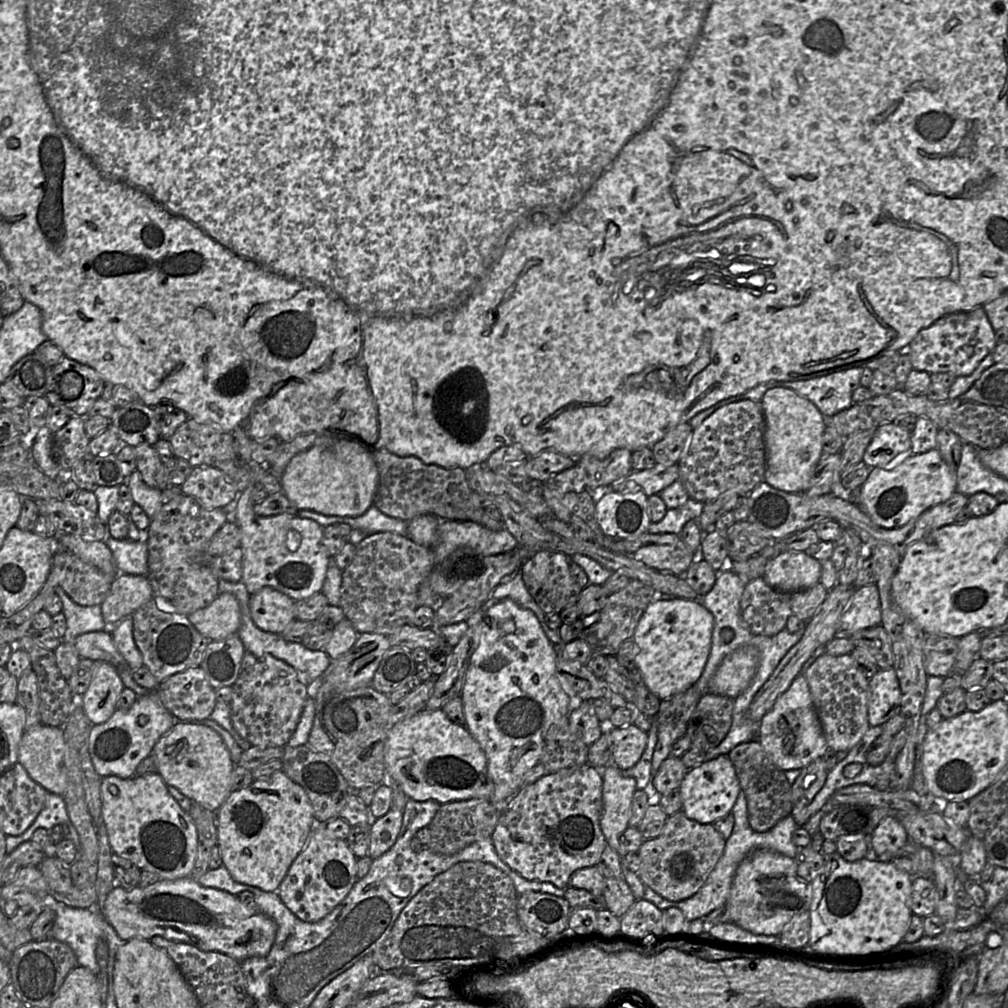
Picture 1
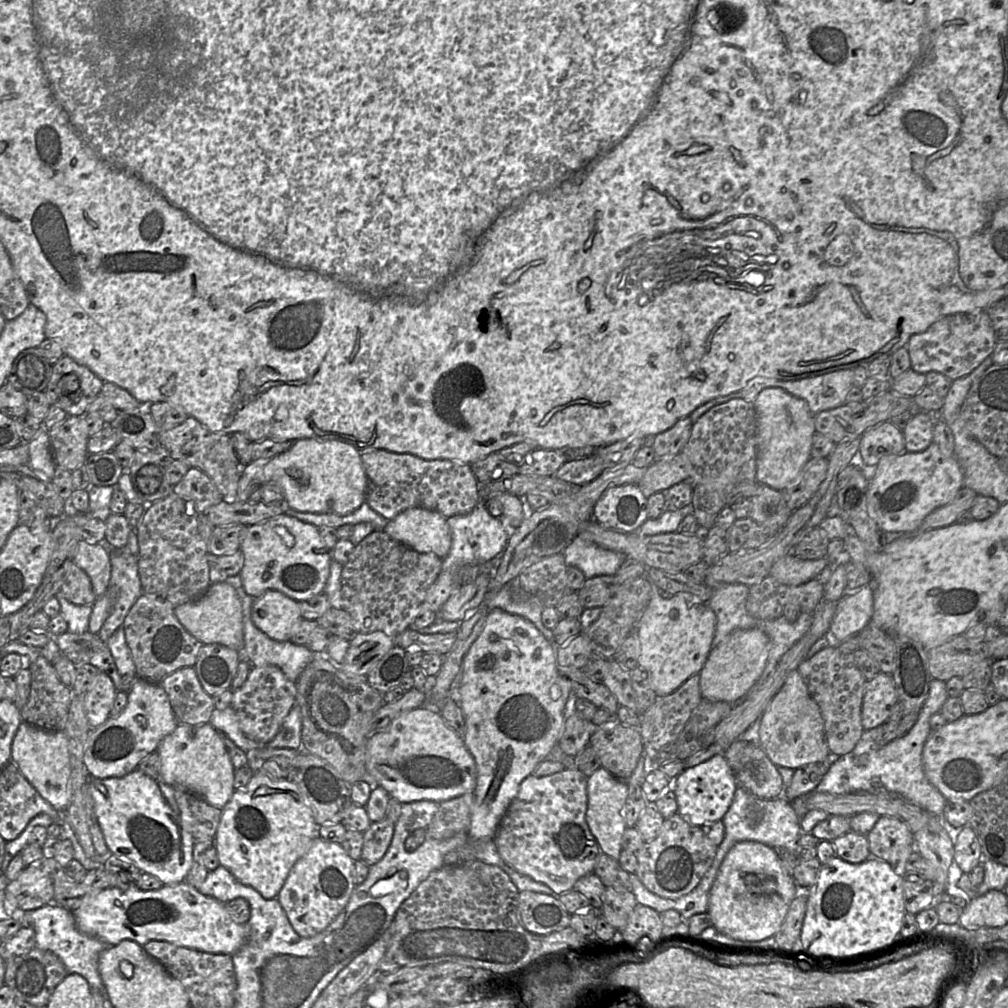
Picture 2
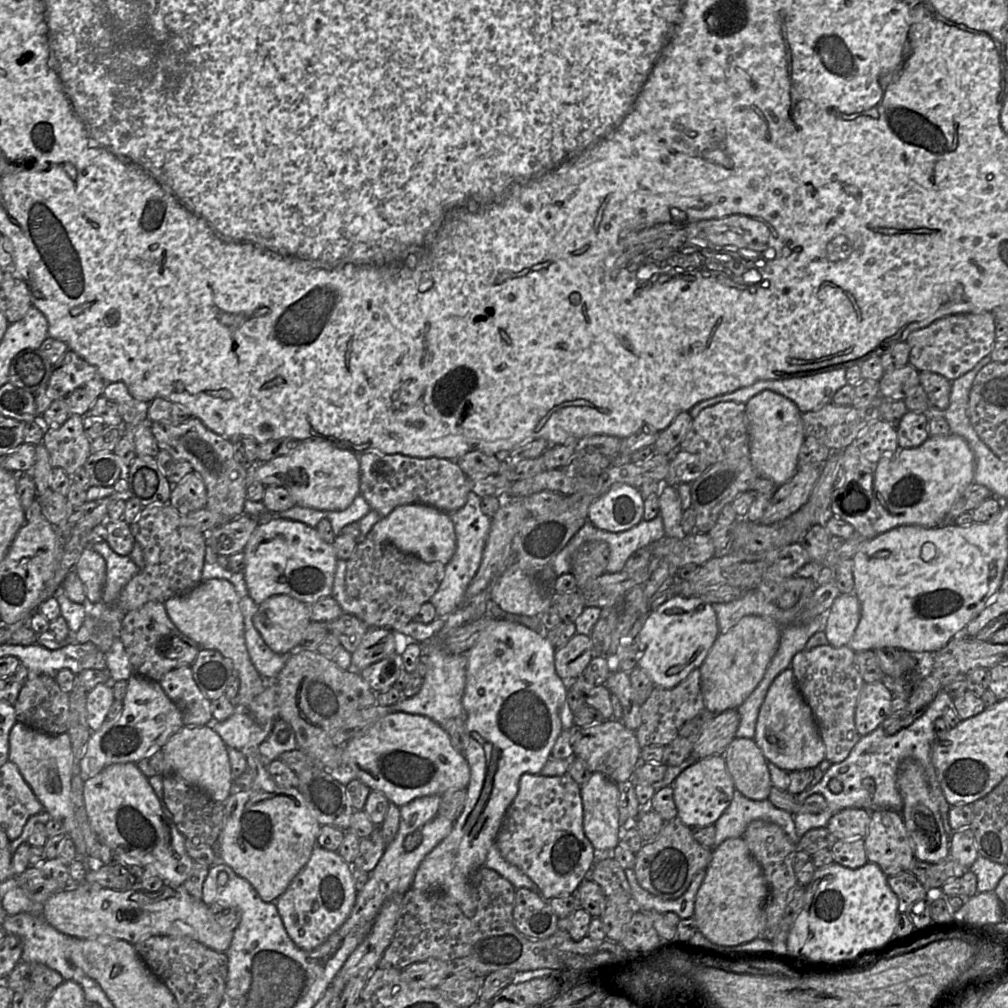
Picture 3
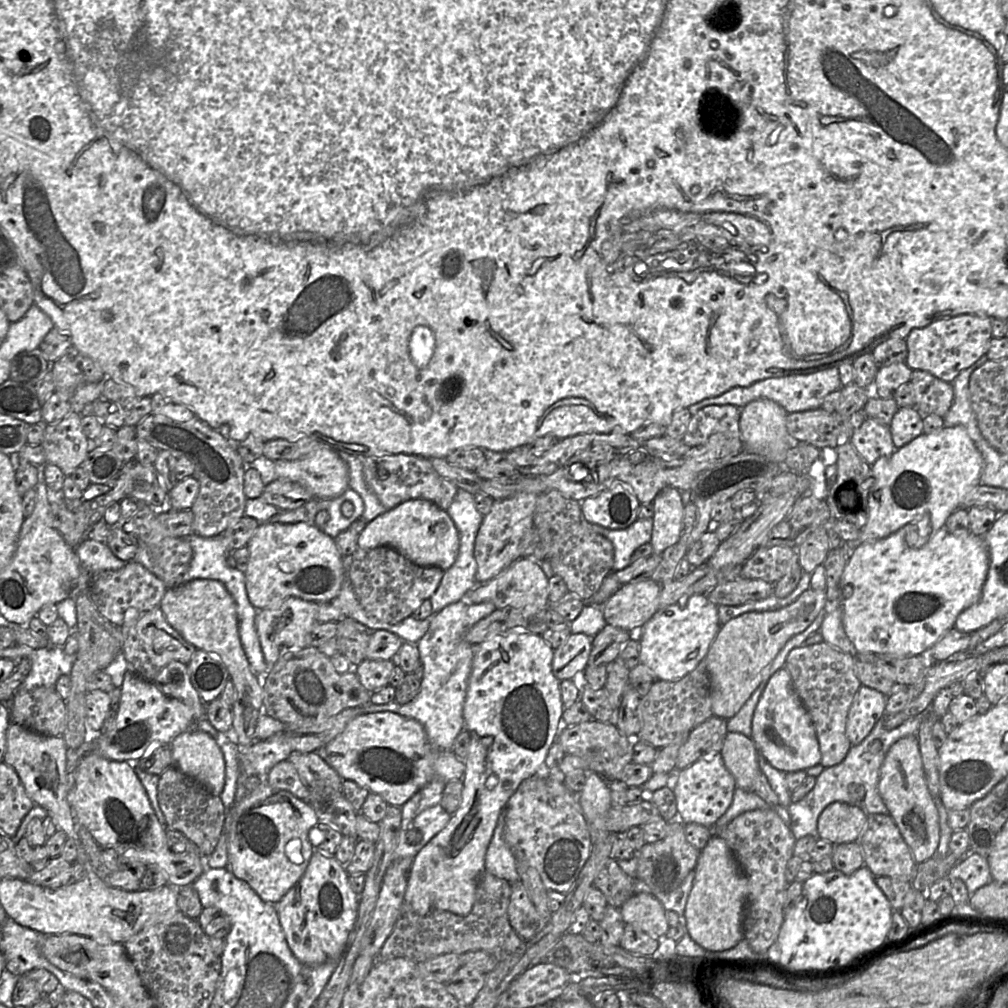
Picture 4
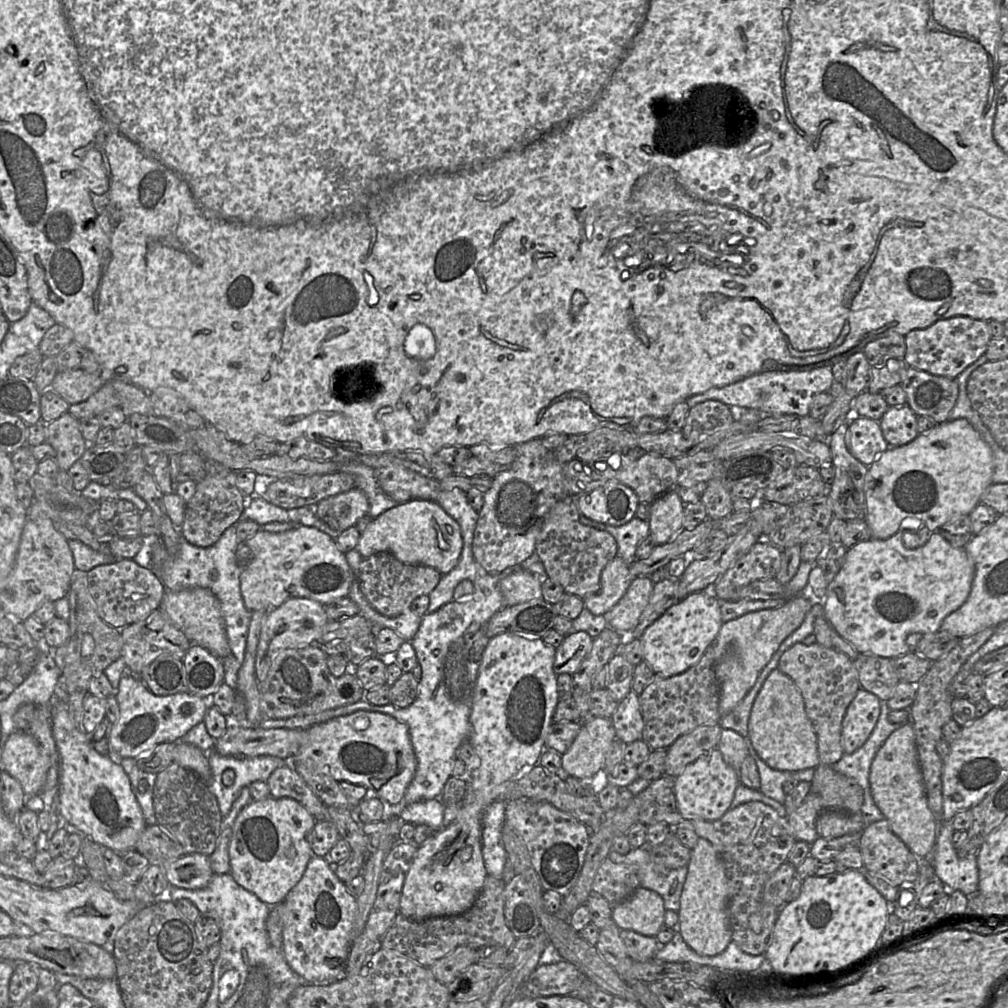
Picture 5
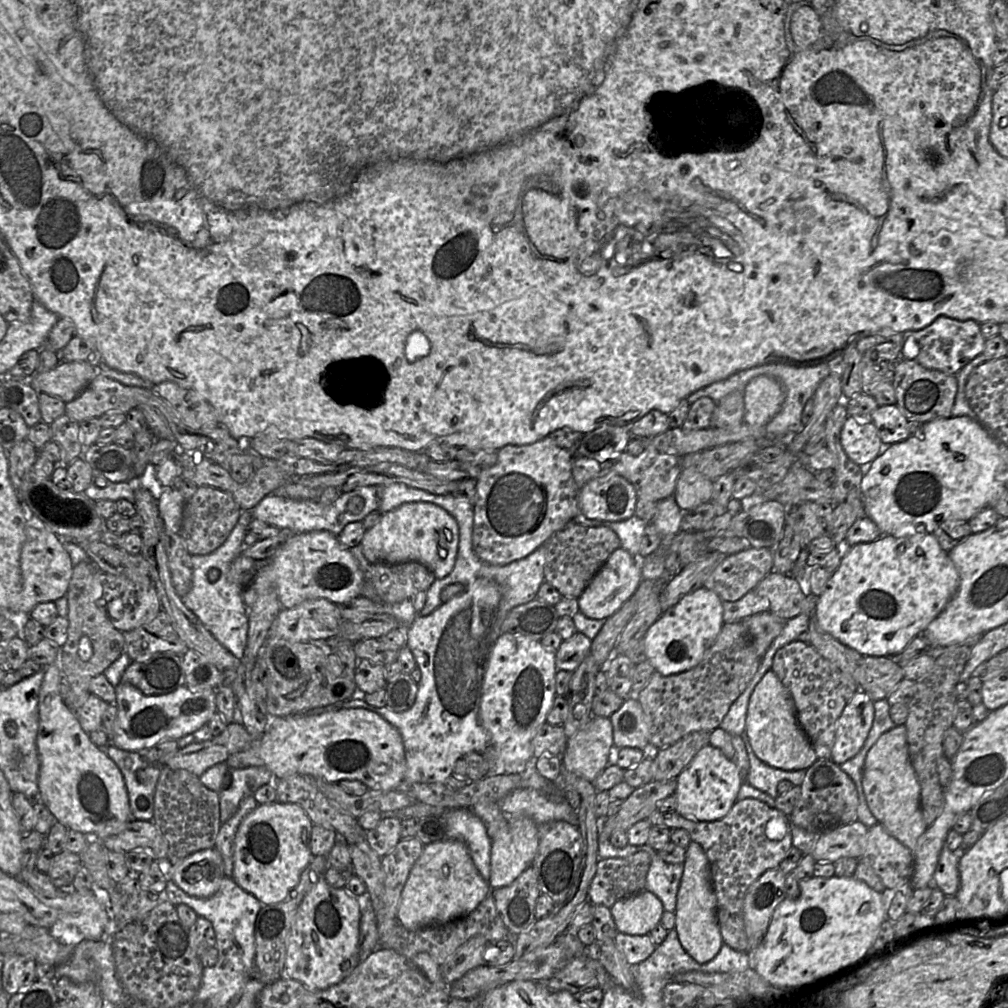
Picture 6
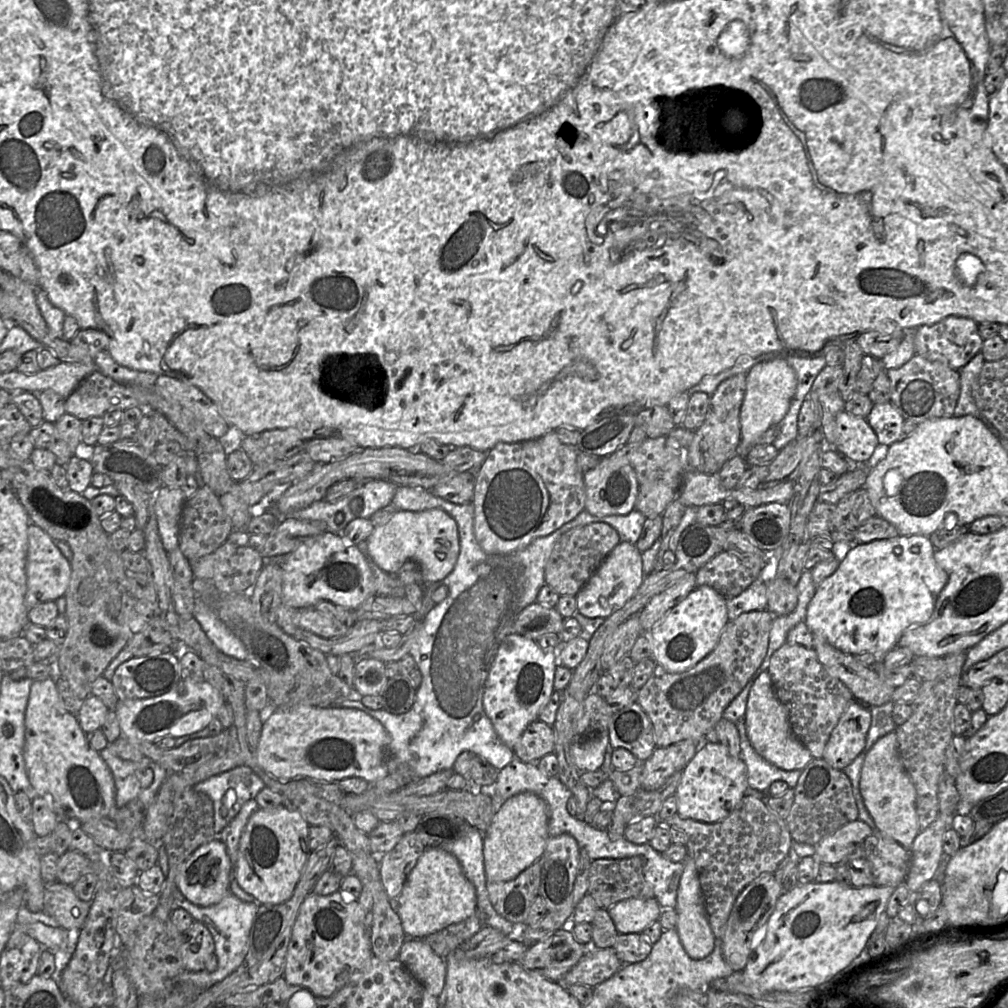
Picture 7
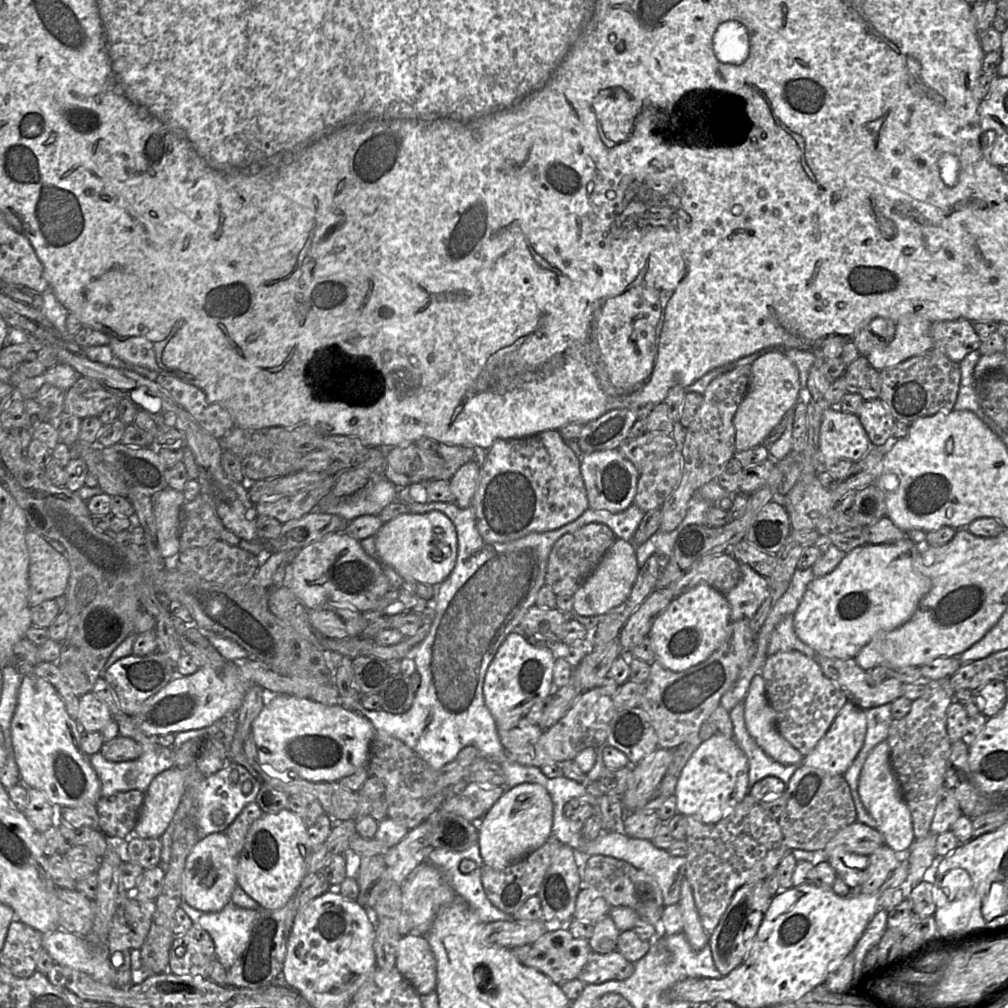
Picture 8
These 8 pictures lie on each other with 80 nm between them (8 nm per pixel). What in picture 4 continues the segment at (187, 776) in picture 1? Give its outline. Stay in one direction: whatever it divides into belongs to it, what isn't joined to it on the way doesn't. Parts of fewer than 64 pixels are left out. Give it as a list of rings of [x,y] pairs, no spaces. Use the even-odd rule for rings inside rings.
[[[190,728],[170,743],[172,766],[199,781],[219,796],[225,784],[225,760],[216,740],[208,733]]]

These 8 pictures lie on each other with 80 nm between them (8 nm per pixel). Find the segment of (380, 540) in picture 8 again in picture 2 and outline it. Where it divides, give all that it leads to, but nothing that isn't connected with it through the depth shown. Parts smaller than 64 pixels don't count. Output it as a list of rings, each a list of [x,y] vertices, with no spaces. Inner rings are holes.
[[[408,508],[387,522],[383,531],[419,553],[434,553],[443,559],[451,548],[447,518],[426,508]]]

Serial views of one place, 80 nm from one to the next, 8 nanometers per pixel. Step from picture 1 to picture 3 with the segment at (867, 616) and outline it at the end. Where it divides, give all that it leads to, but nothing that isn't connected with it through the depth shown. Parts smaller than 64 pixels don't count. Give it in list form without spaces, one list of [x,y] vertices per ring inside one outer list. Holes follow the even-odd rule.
[[[840,594],[828,611],[824,633],[833,647],[848,646],[860,619],[860,603],[853,594]]]

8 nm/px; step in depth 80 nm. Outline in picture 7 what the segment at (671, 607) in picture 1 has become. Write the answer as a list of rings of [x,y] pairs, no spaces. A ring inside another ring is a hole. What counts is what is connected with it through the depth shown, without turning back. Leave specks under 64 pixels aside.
[[[696,586],[647,633],[652,644],[652,658],[667,672],[685,672],[715,648],[728,622],[726,598],[710,586]]]

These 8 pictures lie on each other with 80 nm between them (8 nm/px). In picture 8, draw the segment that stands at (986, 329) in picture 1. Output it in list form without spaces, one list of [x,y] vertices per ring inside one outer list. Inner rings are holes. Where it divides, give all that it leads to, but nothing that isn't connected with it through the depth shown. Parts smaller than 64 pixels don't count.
[[[966,319],[932,323],[930,336],[933,348],[955,363],[960,363],[967,354],[977,350],[981,340]]]

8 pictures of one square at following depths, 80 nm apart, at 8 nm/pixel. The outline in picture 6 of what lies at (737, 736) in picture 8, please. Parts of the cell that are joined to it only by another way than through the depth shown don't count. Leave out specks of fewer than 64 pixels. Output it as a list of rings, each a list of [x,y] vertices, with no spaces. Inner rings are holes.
[[[744,732],[741,737],[745,744],[750,762],[750,768],[746,779],[748,784],[766,792],[773,798],[779,795],[777,786],[782,780],[789,780],[795,786],[800,786],[802,784],[806,770],[782,770],[764,763],[754,753],[746,732]]]

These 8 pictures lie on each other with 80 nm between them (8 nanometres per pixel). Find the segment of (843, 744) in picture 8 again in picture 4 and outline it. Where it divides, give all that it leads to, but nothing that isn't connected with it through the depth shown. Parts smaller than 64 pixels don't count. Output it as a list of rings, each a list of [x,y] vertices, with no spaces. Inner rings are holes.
[[[861,686],[850,706],[846,722],[846,735],[852,746],[860,744],[885,714],[887,696]]]

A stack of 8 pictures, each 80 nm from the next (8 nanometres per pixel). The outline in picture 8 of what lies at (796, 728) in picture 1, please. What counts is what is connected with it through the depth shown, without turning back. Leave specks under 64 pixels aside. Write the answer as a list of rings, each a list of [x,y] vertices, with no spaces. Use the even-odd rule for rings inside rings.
[[[760,673],[750,683],[744,713],[749,734],[770,758],[784,765],[802,764],[804,756],[778,732],[776,714],[767,699],[765,680]]]

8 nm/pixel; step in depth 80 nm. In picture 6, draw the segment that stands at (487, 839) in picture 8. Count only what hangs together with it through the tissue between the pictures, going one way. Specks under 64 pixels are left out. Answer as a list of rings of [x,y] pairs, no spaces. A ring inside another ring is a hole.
[[[509,817],[506,836],[492,839],[491,889],[509,886],[533,862],[539,844],[538,824],[528,817]]]

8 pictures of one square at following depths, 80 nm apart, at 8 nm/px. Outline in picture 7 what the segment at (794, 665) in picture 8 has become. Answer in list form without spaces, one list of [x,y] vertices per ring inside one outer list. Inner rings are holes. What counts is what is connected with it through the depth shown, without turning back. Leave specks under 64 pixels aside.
[[[782,645],[772,654],[766,671],[771,676],[776,697],[787,711],[793,734],[814,759],[822,758],[833,729],[854,699],[851,691],[826,671],[814,649],[801,645]]]

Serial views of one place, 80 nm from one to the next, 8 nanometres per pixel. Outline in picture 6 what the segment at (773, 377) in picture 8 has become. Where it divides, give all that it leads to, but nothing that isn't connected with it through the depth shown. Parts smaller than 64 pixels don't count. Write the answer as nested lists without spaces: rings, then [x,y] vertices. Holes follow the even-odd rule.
[[[753,377],[744,389],[744,419],[750,426],[765,426],[781,409],[785,400],[782,384],[773,377]]]

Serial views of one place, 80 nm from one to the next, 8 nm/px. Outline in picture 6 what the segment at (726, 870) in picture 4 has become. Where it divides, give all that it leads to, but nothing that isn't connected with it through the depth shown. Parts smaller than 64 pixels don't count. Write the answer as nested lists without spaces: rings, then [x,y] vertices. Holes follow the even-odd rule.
[[[691,842],[686,849],[684,871],[677,893],[675,918],[675,930],[680,944],[696,962],[709,962],[719,953],[723,940],[717,920],[710,865],[703,848],[696,842]]]

